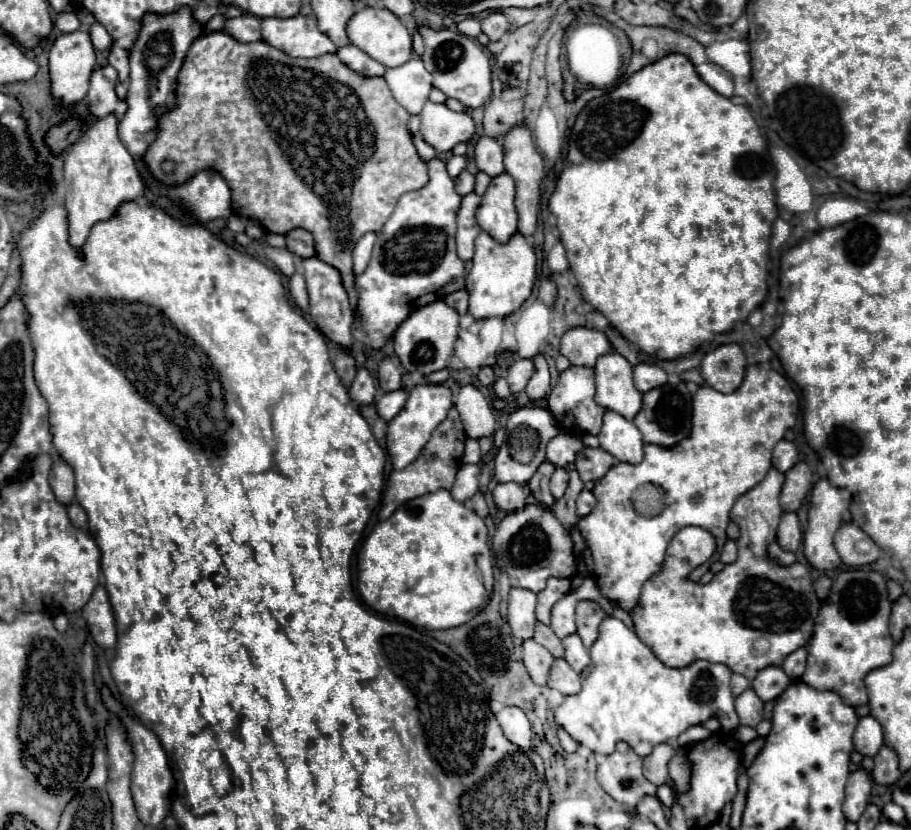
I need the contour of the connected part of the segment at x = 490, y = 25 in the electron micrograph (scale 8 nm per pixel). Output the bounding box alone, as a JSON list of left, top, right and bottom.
[482,11,510,41]

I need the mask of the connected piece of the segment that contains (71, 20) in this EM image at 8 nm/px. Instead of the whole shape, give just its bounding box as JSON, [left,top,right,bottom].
[56,11,80,33]

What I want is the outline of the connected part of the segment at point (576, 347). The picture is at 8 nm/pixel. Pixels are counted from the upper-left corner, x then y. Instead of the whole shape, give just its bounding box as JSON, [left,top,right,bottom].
[560,327,610,367]

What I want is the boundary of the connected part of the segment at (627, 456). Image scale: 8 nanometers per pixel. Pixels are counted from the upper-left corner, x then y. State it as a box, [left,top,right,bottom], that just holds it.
[598,411,644,463]

